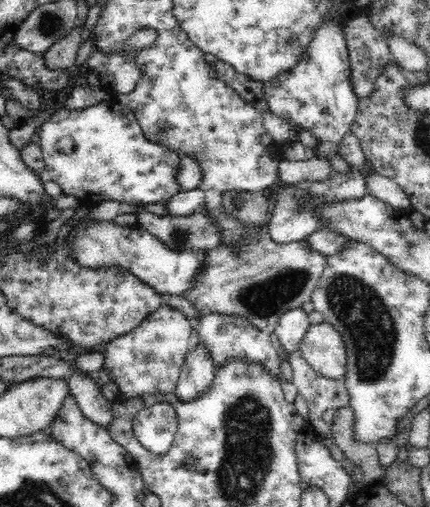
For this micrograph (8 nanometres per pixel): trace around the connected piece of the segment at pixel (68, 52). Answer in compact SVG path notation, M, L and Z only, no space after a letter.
M85 23L81 27L75 27L69 31L69 35L59 39L55 45L51 45L46 51L46 63L51 68L71 69L77 57L77 51L82 45Z

